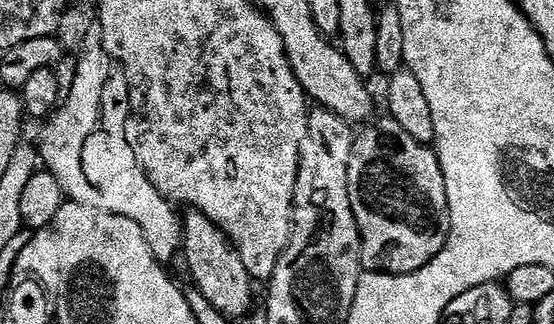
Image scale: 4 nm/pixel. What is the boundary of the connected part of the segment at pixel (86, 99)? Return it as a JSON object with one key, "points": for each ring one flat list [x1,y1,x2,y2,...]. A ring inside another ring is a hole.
{"points":[[92,24,88,35,84,38,84,47,76,58,76,75,74,76,74,88,63,95,62,101,55,114,47,119,44,135,40,138,40,158,43,165,62,184,65,195,73,202,81,202,87,206,99,206,101,210,111,210,118,214,124,214,130,220,134,220,142,228,146,240,150,244,150,252,162,264,169,264,181,253,184,244,184,224,181,215,176,215,177,207,161,196,158,188,150,184,150,180,143,182,144,198,130,197,130,187,124,185,122,194,116,194,116,200,110,196,100,199,96,190,90,189,88,182,84,182,80,174,81,143,86,141,92,125,97,120,97,107,101,105,101,93,109,85,108,73,111,72,113,63,108,53,104,50,104,41,100,39,99,25]]}

